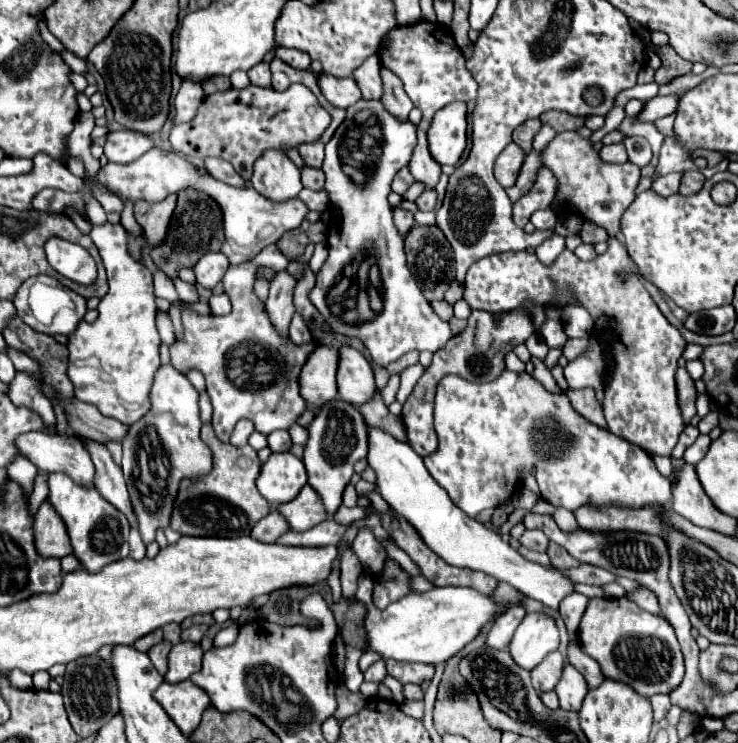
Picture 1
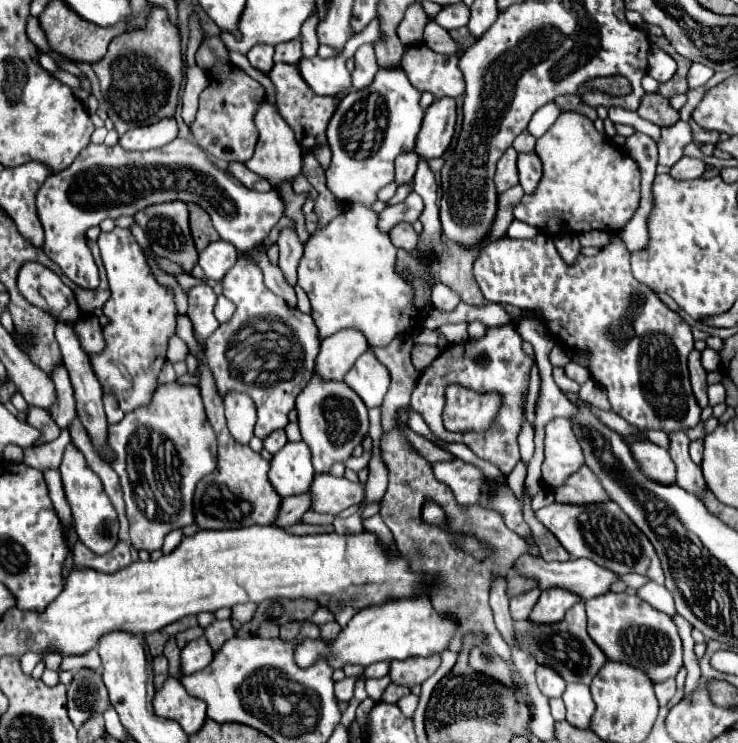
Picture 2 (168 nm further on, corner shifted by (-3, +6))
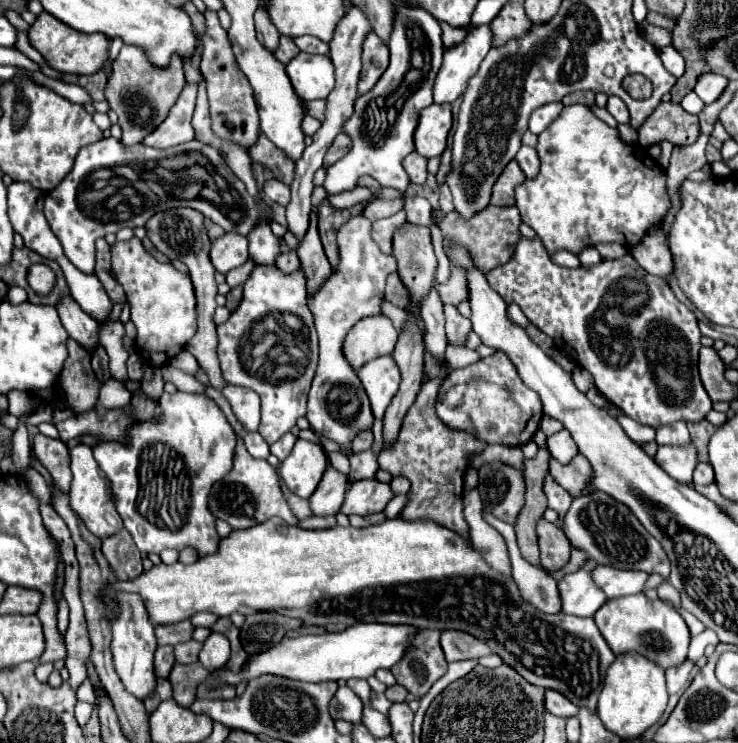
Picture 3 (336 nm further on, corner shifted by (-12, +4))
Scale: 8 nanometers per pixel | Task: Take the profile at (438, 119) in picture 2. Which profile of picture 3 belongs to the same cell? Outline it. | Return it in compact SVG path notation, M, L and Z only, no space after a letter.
M430 105L420 113L418 129L414 133L416 151L422 157L438 157L446 149L446 139L452 129L450 105Z

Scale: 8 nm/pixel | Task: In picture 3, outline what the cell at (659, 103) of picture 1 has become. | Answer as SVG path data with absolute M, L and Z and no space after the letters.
M688 93L688 95L682 99L680 105L684 107L684 111L688 111L688 113L692 113L692 115L698 115L698 113L702 111L702 107L704 107L704 103L702 103L694 93Z

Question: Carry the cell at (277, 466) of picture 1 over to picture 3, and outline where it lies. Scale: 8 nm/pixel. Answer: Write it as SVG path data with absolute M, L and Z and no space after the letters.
M298 439L292 453L280 463L280 477L294 495L308 499L314 493L318 481L322 479L324 469L326 469L326 455L322 447Z

